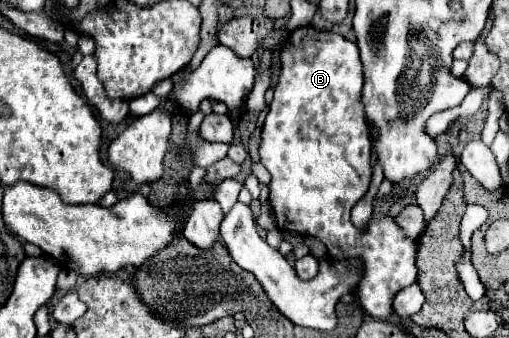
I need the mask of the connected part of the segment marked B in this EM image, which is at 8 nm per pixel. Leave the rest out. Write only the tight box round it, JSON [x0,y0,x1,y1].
[260,29,416,319]

